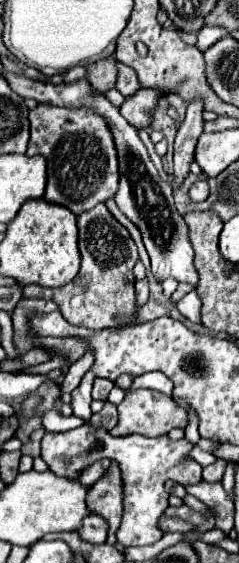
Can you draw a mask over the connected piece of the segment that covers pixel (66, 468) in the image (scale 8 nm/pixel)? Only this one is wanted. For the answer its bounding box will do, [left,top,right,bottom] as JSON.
[40,424,202,546]

